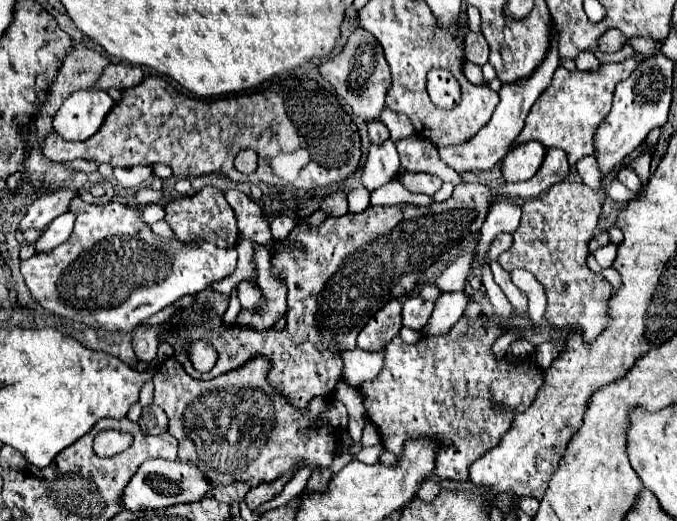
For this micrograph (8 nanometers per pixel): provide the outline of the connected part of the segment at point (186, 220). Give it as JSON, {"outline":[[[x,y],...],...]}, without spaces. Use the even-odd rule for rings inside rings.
{"outline":[[[205,187],[193,197],[181,197],[165,205],[167,223],[175,231],[177,239],[183,243],[205,243],[213,241],[219,247],[235,247],[237,245],[237,223],[235,213],[231,211],[225,195],[215,187]]]}

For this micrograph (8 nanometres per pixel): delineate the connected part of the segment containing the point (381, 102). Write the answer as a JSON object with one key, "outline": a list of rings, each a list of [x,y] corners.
{"outline":[[[357,27],[349,35],[347,45],[341,49],[341,53],[323,61],[319,65],[319,71],[333,85],[333,89],[341,95],[341,99],[349,105],[349,109],[357,117],[371,121],[381,115],[385,107],[387,87],[391,87],[391,73],[389,73],[389,65],[383,55],[383,47],[369,31],[365,31],[363,27]]]}

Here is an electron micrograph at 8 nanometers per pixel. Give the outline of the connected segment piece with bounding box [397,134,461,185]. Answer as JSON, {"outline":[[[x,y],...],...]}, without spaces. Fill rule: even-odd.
{"outline":[[[414,134],[409,139],[397,141],[397,151],[401,155],[401,167],[405,171],[415,171],[415,173],[423,171],[437,175],[441,177],[441,181],[449,181],[453,185],[461,183],[461,175],[439,159],[437,147],[429,139]]]}

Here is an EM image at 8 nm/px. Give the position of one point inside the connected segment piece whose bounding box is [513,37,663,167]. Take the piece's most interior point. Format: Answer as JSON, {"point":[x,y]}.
{"point":[566,115]}

